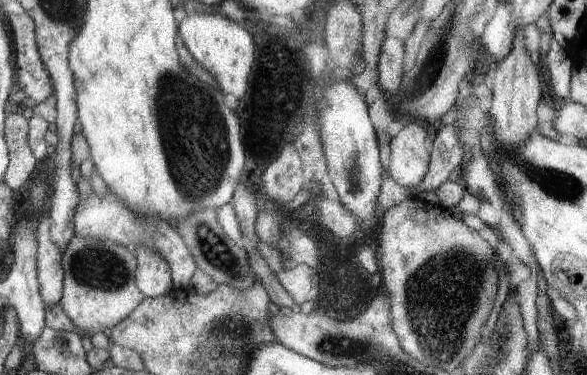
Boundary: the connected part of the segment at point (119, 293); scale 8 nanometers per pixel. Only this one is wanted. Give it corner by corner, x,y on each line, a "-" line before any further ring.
74,234
72,239
68,242
67,248
63,253
63,266
65,269
65,282
64,282
64,293
63,298
61,299
61,306
66,310
66,313
70,316
70,319
74,321
77,325
79,331
82,333
89,332
90,334
102,333
109,334
110,330
113,327
116,327
121,321
133,313
134,310
147,298
147,295
142,293
142,290
138,287
137,284
137,267
138,260
135,251
129,247
122,244
117,244
114,242
107,242
99,240
97,237
82,237
80,234

